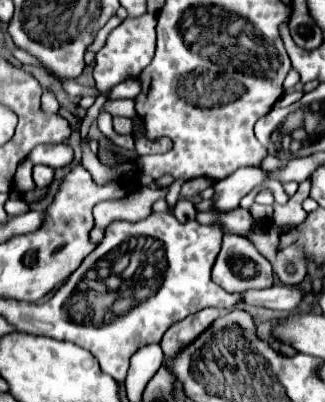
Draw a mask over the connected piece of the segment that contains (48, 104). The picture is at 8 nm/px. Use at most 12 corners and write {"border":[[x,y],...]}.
{"border":[[51,86],[41,96],[43,110],[59,112],[55,92]]}

